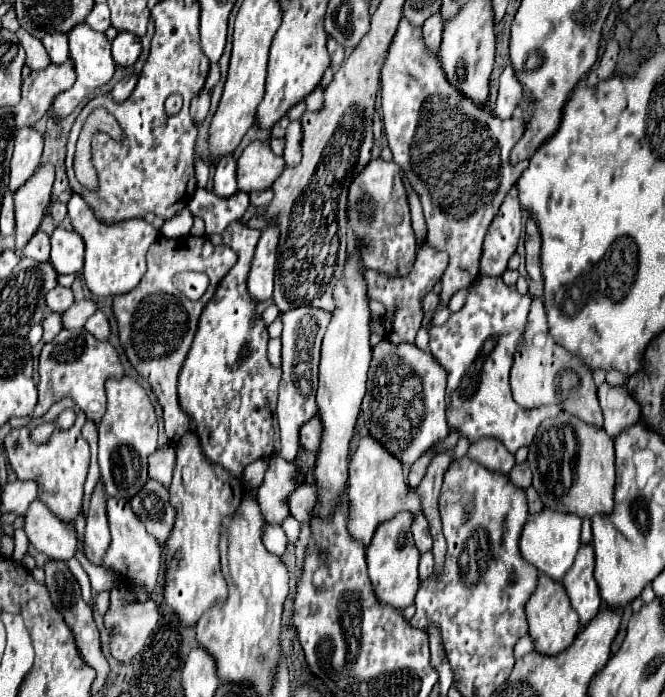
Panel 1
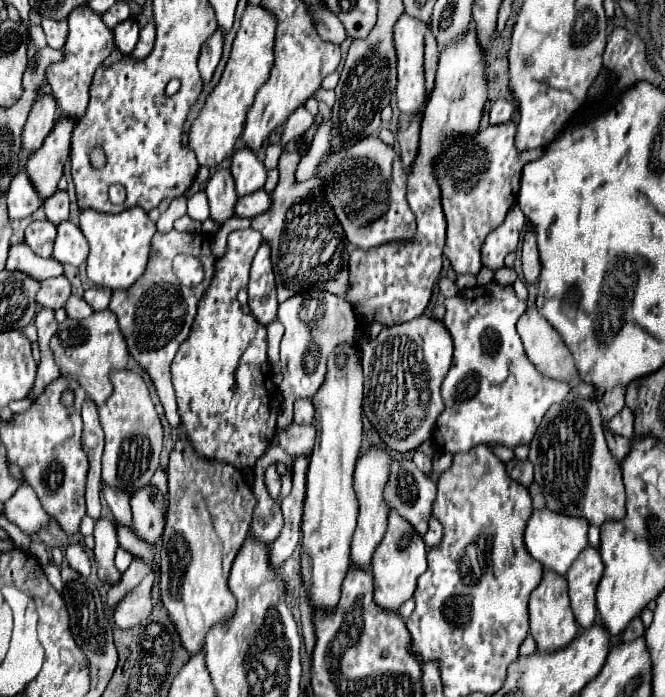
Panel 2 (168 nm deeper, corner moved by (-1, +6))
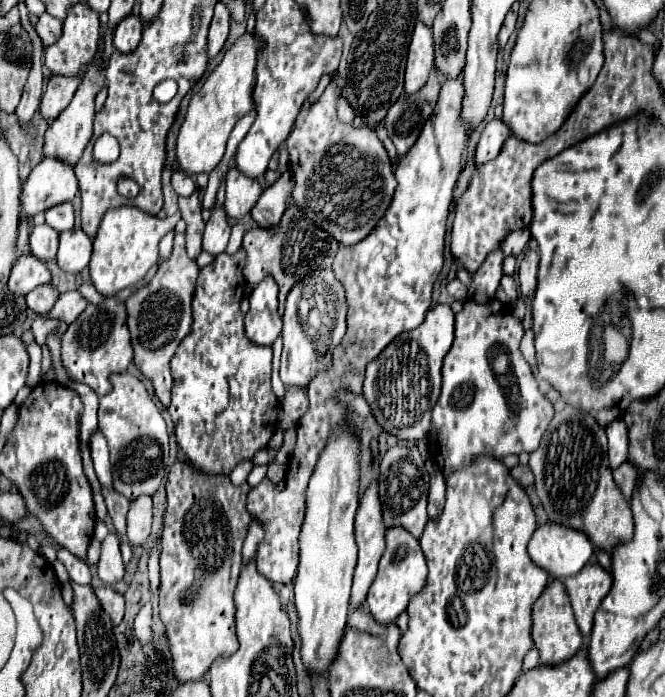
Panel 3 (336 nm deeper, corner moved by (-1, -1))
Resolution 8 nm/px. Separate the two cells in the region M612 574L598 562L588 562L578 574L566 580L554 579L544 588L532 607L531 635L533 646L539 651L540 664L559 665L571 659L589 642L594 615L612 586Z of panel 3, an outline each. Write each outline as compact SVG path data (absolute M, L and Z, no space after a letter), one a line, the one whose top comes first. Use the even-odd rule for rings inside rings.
M588 562L578 574L563 582L572 604L575 621L586 644L592 633L594 615L612 586L612 574L604 570L598 562Z
M554 579L547 584L532 607L531 618L533 646L536 646L539 651L540 664L559 665L571 659L571 656L585 647L583 635L575 621L572 604L566 594L563 580Z

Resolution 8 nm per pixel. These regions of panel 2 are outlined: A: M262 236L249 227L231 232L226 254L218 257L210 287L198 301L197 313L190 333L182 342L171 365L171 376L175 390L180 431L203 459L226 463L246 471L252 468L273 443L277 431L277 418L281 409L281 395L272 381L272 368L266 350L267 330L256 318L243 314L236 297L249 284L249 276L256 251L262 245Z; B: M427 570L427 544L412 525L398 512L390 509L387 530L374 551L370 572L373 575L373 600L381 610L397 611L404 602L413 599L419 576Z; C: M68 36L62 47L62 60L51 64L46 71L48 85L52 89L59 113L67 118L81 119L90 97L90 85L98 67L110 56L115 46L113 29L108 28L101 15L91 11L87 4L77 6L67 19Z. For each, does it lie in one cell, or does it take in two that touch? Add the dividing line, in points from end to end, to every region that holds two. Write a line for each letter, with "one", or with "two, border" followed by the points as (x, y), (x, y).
A: one
B: one
C: one

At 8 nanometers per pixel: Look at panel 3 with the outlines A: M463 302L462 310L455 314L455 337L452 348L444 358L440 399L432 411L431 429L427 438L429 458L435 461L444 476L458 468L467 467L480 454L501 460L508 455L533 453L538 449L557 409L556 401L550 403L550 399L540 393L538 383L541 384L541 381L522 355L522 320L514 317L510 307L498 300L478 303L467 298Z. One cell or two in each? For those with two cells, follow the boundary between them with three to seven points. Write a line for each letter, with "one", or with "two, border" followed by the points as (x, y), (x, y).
A: one

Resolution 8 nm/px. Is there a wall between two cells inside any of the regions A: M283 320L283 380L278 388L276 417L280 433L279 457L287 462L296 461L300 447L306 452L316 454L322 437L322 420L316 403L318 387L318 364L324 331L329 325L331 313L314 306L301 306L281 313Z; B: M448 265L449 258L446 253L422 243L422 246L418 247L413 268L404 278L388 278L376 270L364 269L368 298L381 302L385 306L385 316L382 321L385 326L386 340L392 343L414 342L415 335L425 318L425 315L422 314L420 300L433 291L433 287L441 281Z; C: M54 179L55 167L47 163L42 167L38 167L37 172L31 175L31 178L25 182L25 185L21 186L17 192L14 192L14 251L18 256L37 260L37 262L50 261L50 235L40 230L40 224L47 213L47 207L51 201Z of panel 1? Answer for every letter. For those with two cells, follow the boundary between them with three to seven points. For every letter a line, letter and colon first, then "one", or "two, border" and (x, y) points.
A: two, border (317, 415), (298, 430), (300, 446)
B: one
C: two, border (39, 228), (28, 240), (21, 255)

